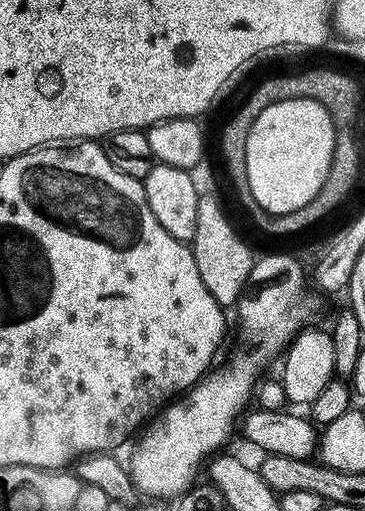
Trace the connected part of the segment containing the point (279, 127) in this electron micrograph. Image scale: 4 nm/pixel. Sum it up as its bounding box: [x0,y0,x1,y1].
[243,100,337,216]

